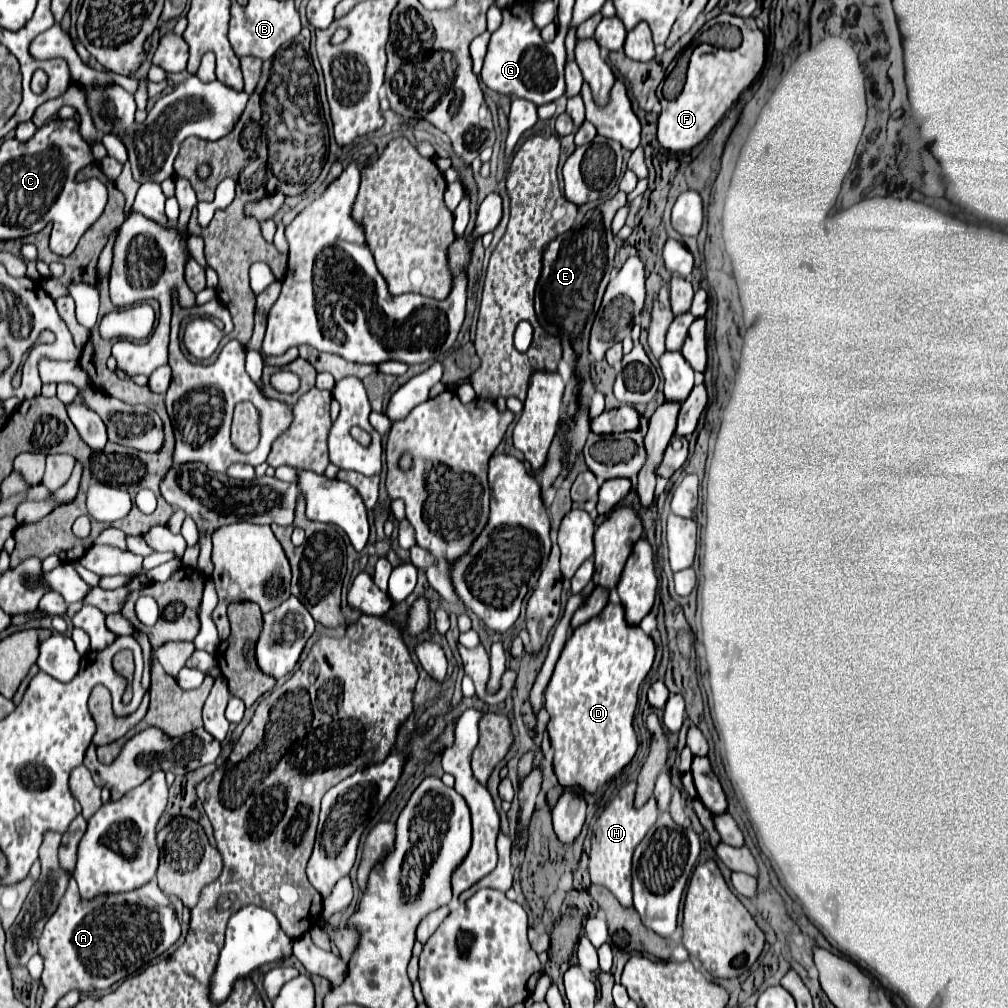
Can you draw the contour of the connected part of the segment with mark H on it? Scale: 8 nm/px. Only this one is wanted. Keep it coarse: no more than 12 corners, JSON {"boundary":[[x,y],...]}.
{"boundary":[[624,786],[594,824],[592,884],[632,906],[632,852],[658,818]]}

